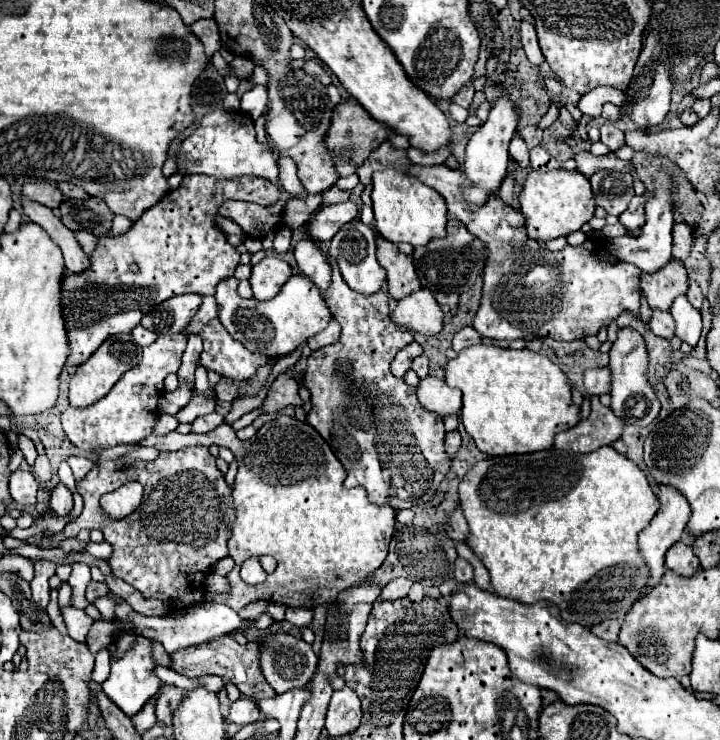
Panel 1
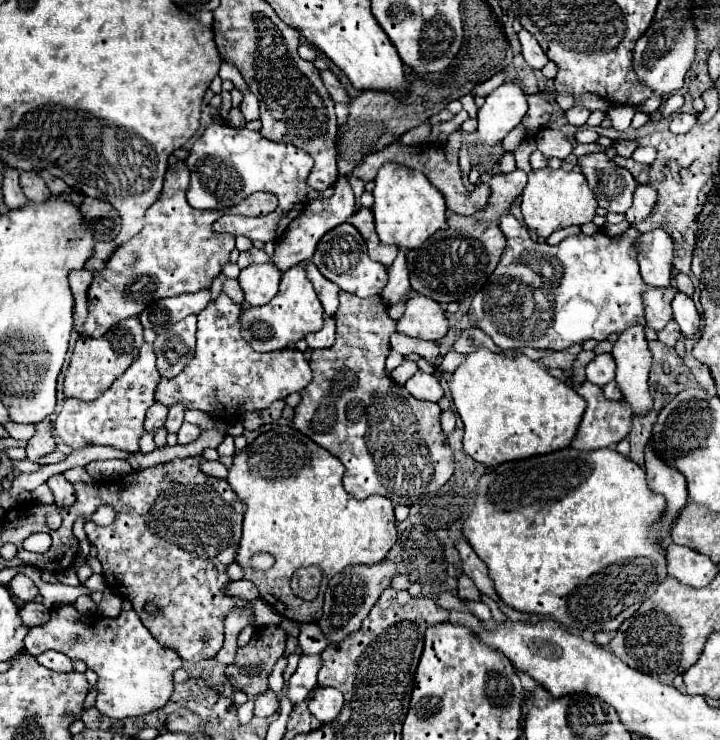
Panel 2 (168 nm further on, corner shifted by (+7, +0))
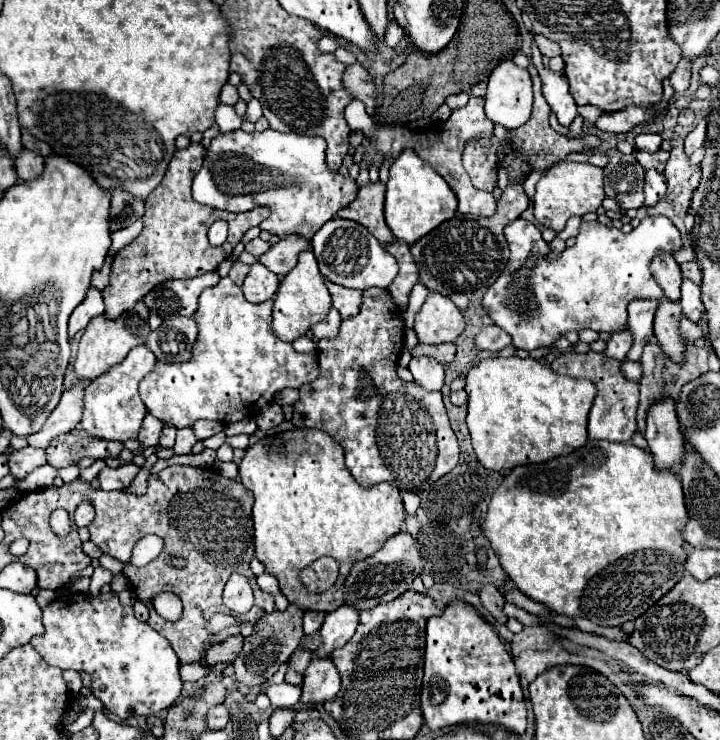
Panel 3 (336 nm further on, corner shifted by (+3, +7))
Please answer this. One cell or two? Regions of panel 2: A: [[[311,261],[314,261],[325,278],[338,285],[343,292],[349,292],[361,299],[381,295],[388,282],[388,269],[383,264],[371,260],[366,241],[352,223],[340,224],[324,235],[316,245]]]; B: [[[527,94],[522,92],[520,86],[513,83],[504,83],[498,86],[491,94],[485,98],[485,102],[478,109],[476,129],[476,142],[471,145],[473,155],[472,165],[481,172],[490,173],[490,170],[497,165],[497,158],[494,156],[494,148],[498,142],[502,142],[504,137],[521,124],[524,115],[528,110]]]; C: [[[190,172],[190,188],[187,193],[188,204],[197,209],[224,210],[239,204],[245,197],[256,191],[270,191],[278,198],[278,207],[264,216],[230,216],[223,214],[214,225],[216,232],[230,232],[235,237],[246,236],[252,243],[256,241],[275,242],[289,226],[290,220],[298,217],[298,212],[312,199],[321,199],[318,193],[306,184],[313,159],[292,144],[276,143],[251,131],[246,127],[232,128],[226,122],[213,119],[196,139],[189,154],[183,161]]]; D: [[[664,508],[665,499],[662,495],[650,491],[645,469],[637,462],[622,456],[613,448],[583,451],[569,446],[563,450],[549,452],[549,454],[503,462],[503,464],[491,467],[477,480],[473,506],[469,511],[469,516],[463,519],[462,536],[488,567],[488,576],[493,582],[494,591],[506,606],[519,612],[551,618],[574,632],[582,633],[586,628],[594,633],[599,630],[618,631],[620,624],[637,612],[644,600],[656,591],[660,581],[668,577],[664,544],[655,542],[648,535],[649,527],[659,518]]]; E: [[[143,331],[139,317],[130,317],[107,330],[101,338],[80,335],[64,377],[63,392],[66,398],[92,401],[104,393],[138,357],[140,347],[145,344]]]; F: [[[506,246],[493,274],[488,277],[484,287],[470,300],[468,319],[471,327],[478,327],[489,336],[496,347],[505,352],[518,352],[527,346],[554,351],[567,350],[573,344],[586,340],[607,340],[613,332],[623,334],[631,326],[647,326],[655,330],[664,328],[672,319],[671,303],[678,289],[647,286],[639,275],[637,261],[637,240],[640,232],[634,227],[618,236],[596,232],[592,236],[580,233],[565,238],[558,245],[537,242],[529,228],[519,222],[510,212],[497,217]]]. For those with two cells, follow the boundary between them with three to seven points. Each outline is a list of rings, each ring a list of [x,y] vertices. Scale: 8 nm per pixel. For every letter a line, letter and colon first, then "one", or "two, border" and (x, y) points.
A: one
B: one
C: one
D: one
E: one
F: two, border (647, 286), (641, 293), (645, 325)

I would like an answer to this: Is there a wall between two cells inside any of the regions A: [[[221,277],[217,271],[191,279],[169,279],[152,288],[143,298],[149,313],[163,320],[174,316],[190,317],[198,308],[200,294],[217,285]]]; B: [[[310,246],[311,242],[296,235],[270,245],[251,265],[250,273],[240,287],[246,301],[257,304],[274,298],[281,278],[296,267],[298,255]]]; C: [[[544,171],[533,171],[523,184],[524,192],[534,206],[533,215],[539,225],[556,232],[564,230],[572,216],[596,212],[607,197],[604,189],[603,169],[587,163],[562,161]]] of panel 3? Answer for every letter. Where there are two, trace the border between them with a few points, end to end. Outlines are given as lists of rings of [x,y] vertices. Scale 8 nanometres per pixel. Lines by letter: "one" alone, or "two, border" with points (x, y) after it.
A: one
B: two, border (257, 259), (268, 268), (280, 279)
C: two, border (548, 169), (535, 183), (535, 192), (531, 201)

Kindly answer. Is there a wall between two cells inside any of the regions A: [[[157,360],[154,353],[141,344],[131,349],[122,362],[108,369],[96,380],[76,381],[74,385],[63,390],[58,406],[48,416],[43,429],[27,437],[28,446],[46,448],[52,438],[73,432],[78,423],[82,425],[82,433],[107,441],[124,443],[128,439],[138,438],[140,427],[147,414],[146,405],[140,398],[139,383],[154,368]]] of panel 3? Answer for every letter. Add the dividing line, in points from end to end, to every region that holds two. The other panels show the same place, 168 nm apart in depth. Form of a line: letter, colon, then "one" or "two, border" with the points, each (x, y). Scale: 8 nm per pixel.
A: two, border (88, 382), (84, 390), (84, 406), (80, 422)

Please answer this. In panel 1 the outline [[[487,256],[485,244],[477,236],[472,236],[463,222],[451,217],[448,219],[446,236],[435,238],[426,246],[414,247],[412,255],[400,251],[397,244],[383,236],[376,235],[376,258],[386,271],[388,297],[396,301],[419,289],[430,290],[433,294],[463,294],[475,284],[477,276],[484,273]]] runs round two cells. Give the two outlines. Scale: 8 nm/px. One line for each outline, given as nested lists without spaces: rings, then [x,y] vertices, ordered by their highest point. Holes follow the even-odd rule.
[[[451,217],[448,219],[446,236],[435,238],[426,246],[414,247],[412,252],[412,260],[422,289],[430,290],[433,294],[454,292],[459,295],[467,292],[475,284],[477,276],[484,273],[487,256],[485,244],[477,239],[477,236],[472,236],[463,222]]]
[[[378,234],[376,258],[386,271],[388,297],[398,301],[422,289],[412,255],[400,251],[397,244],[389,242]]]

